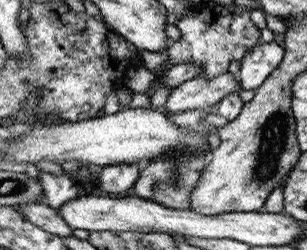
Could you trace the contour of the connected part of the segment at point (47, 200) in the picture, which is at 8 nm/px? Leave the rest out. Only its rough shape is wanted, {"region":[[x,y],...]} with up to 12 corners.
{"region":[[38,170],[44,204],[56,209],[81,192],[68,174]]}

